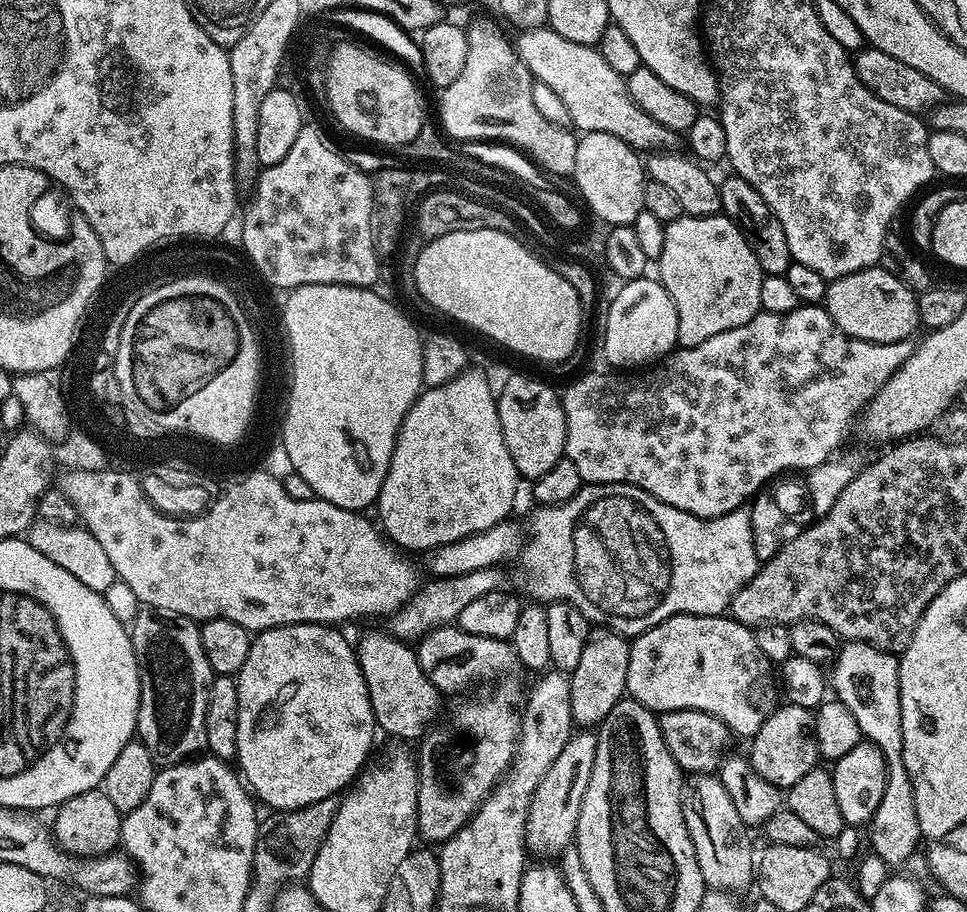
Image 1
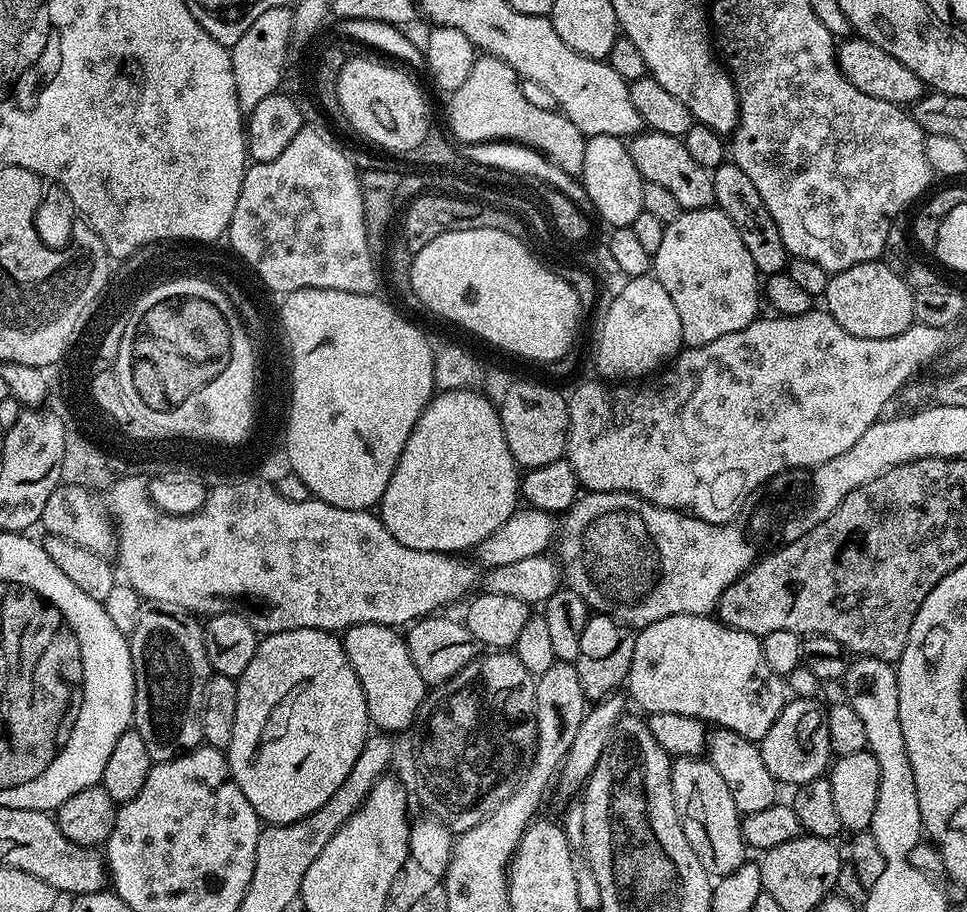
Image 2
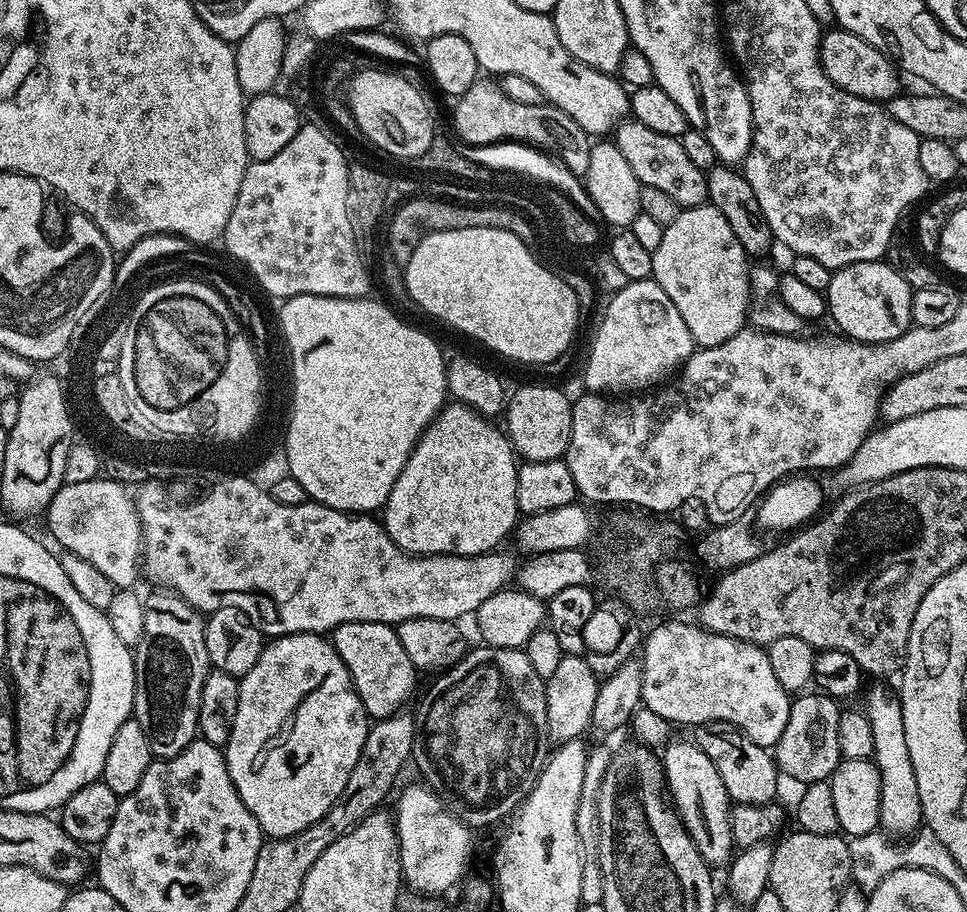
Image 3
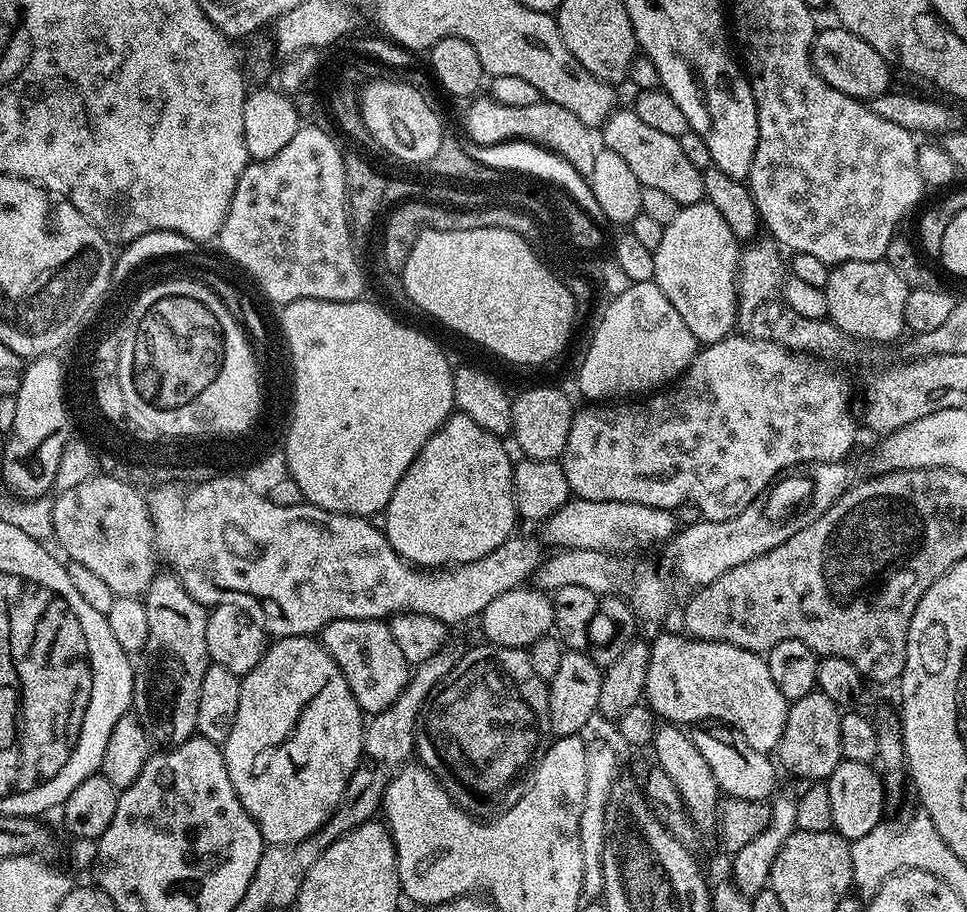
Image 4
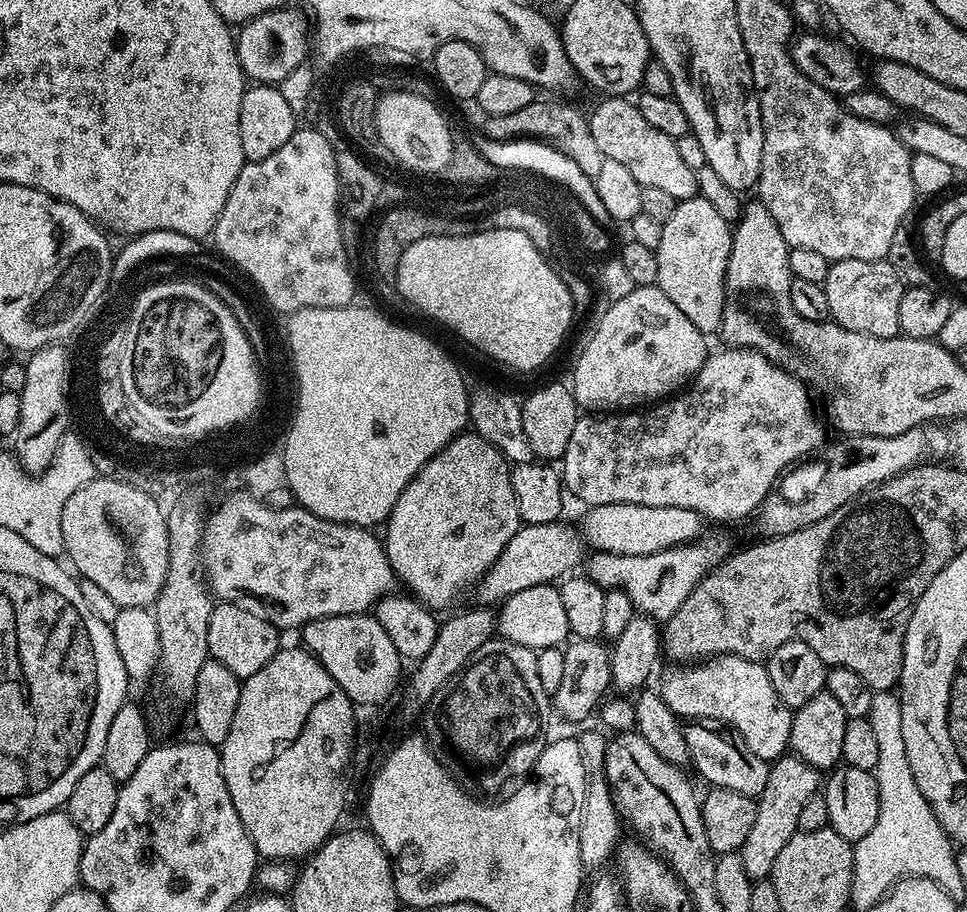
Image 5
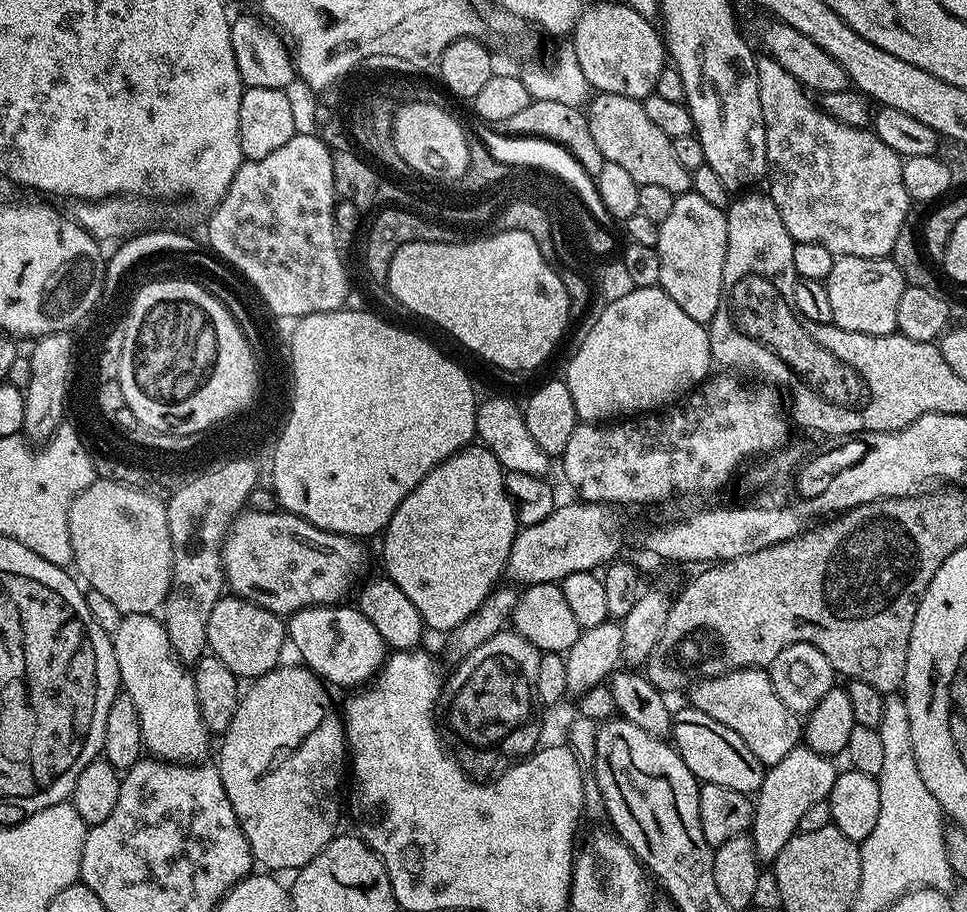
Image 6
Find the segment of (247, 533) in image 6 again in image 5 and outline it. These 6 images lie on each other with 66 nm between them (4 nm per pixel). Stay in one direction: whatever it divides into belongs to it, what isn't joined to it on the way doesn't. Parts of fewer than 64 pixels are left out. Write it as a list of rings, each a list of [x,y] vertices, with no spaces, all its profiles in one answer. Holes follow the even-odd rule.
[[[239,491],[226,497],[213,512],[211,509],[204,522],[202,563],[206,583],[217,601],[254,605],[258,618],[270,622],[278,630],[285,630],[299,629],[323,616],[367,613],[375,609],[383,596],[397,591],[396,575],[384,553],[381,537],[375,536],[375,531],[323,520],[299,506],[274,510],[266,506],[263,499]]]

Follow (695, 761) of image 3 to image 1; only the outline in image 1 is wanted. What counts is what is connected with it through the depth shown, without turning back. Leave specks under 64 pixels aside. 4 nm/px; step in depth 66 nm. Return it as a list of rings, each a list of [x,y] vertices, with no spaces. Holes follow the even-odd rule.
[[[691,773],[681,785],[681,800],[688,837],[695,848],[705,887],[733,894],[750,888],[755,877],[756,850],[752,848],[749,827],[742,822],[719,777],[713,773]]]

